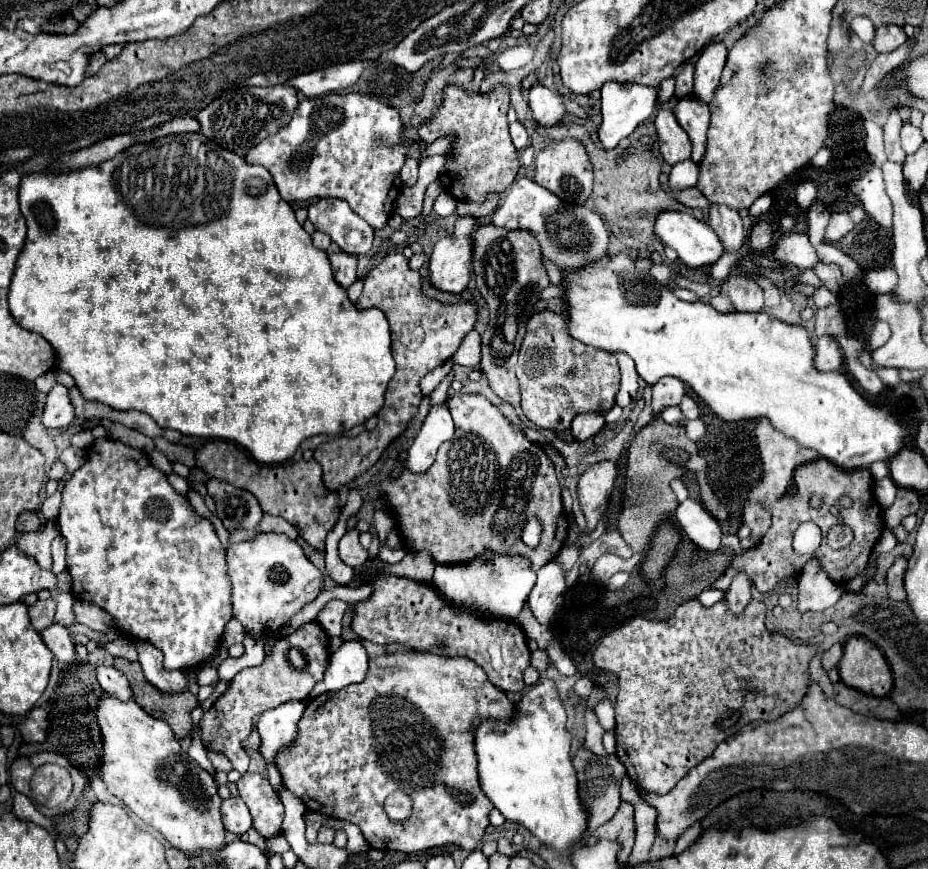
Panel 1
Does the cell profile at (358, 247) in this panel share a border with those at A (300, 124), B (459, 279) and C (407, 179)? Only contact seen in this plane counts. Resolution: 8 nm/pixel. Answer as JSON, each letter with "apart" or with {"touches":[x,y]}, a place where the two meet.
{"A":{"touches":[349,207]},"B":"apart","C":"apart"}

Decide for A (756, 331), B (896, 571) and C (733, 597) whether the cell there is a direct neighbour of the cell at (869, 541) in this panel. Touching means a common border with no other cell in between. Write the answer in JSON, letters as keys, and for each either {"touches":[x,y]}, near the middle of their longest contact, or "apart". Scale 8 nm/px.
{"A":{"touches":[840,467]},"B":"apart","C":{"touches":[734,575]}}

